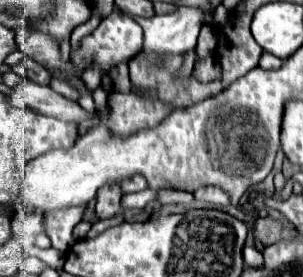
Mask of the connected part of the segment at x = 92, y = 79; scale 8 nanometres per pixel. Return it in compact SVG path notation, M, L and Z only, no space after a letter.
M86 69L84 73L82 73L82 81L86 83L86 87L90 89L90 91L94 91L98 85L100 85L100 81L102 81L102 77L104 77L104 73L100 71L100 69Z

